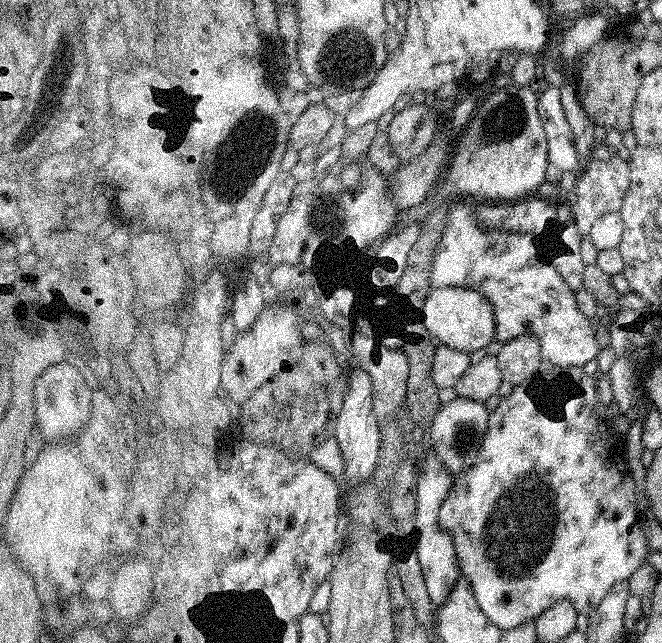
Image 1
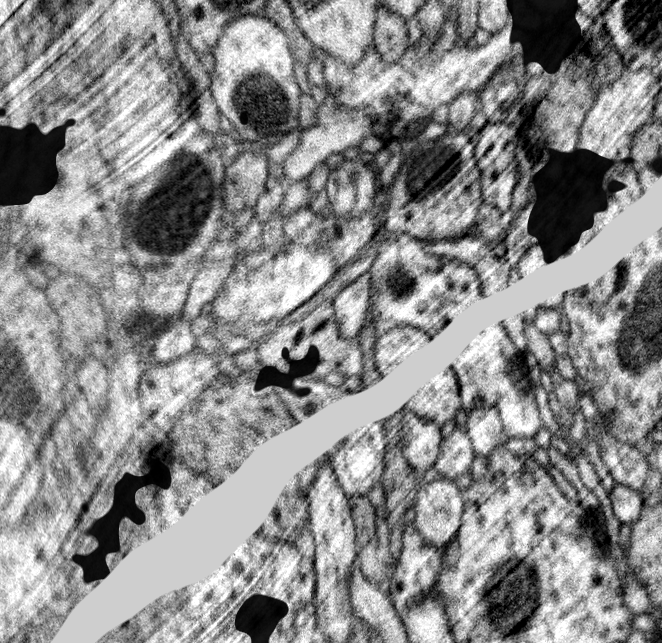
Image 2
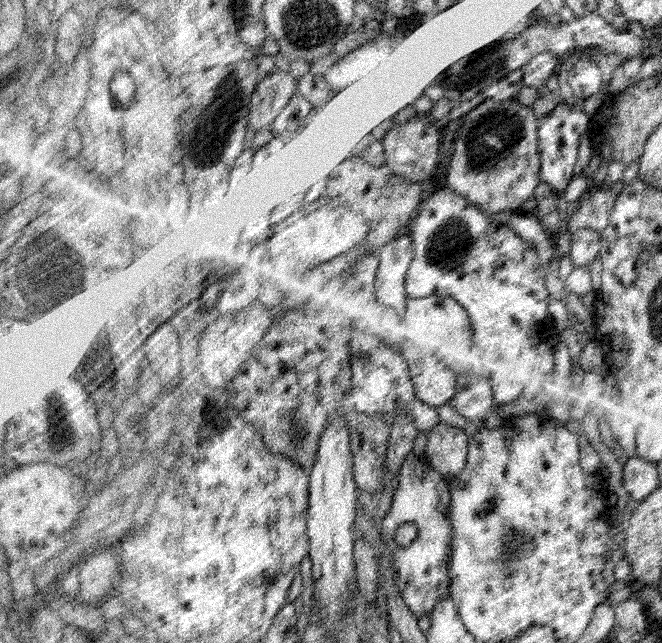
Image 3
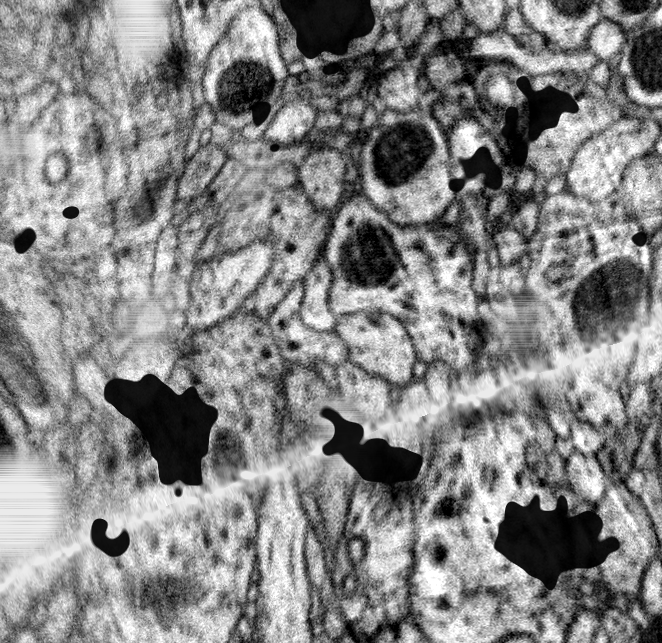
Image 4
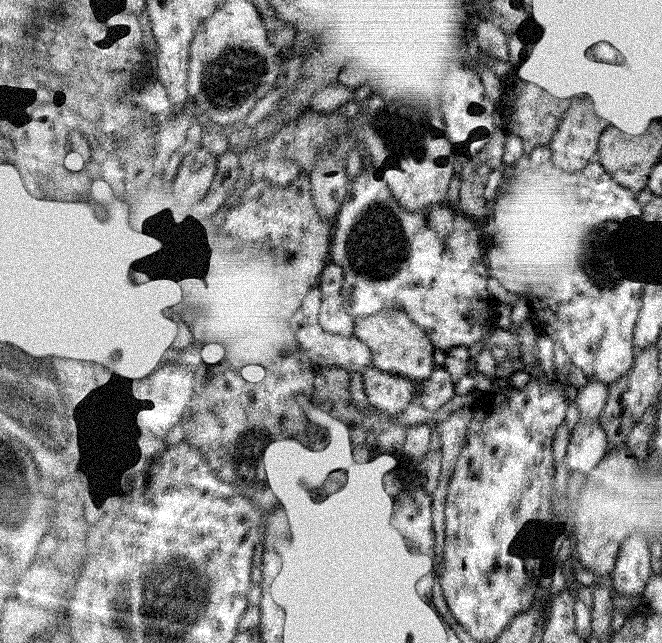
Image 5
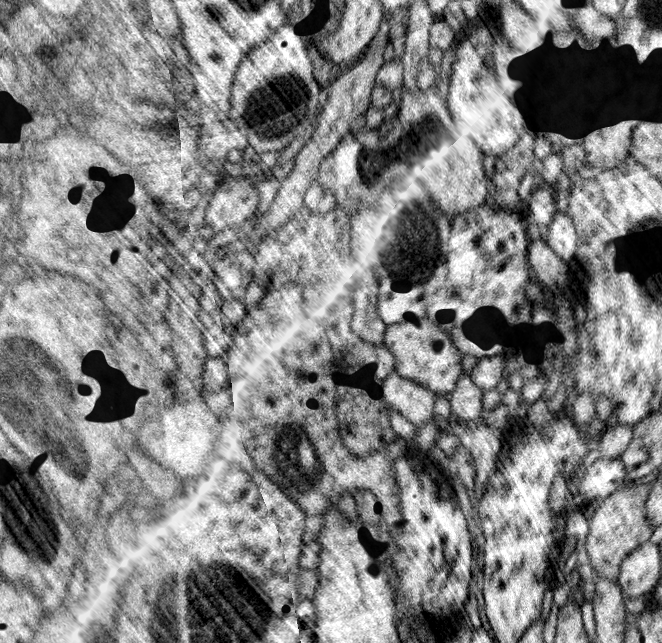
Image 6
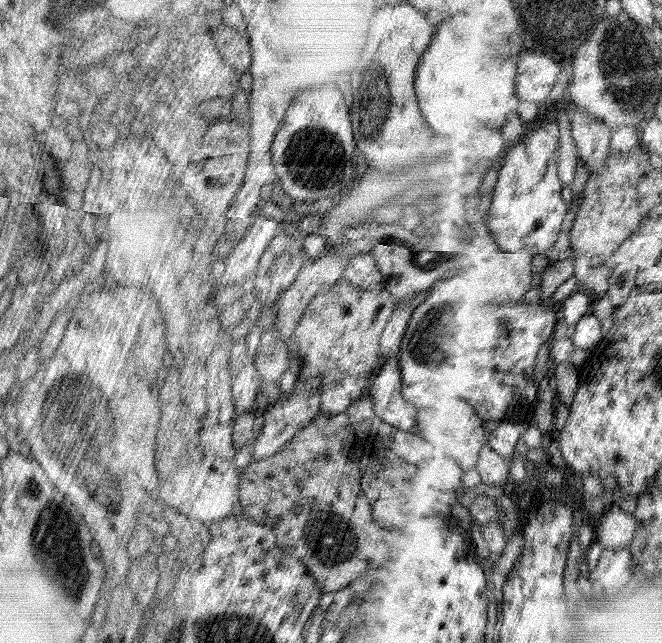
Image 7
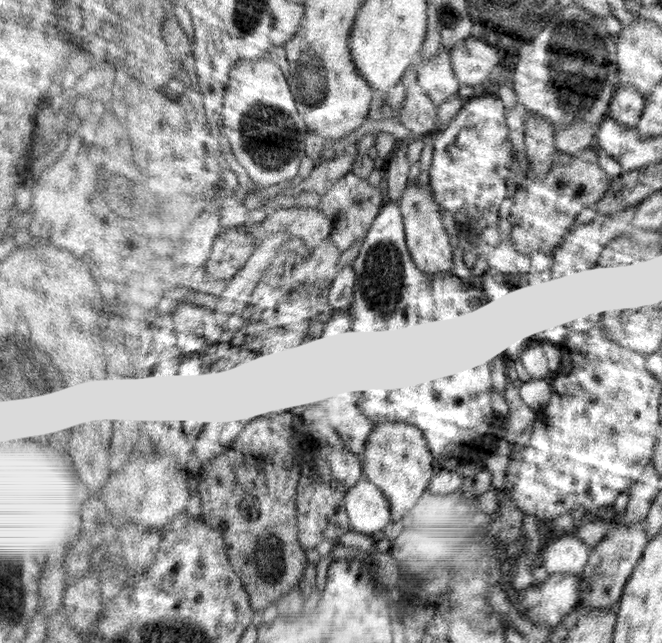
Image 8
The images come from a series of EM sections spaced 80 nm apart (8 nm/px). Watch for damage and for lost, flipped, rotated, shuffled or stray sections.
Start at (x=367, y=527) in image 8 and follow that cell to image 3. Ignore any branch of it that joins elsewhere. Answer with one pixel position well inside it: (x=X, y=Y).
(x=435, y=386)

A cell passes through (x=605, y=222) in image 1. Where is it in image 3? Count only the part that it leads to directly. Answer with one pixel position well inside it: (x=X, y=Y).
(x=585, y=244)

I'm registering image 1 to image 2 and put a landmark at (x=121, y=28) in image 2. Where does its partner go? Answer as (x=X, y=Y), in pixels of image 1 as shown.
(x=195, y=0)

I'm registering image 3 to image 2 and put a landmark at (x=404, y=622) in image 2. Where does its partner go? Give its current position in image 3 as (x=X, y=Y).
(x=398, y=550)

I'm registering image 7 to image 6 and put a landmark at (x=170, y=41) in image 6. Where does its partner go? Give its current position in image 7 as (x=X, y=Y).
(x=242, y=71)

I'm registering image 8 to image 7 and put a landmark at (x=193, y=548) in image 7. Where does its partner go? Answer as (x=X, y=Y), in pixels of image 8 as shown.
(x=140, y=550)

